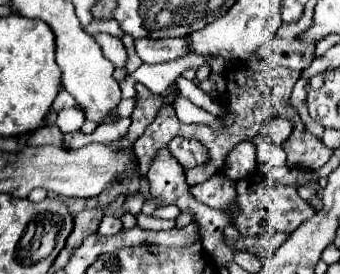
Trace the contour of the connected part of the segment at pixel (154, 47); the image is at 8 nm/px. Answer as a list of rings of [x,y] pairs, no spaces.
[[[167,38],[167,40],[135,40],[135,52],[145,64],[159,64],[185,56],[187,40],[185,38]]]

